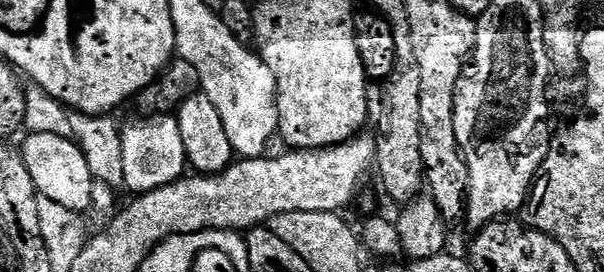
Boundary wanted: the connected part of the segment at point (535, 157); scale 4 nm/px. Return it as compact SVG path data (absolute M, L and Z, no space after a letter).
M460 139L457 145L468 165L466 223L474 231L507 216L504 215L506 213L519 212L525 206L530 188L550 152L550 147L538 147L538 151L530 151L530 147L518 147L518 151L526 151L526 155L474 155L474 139Z

